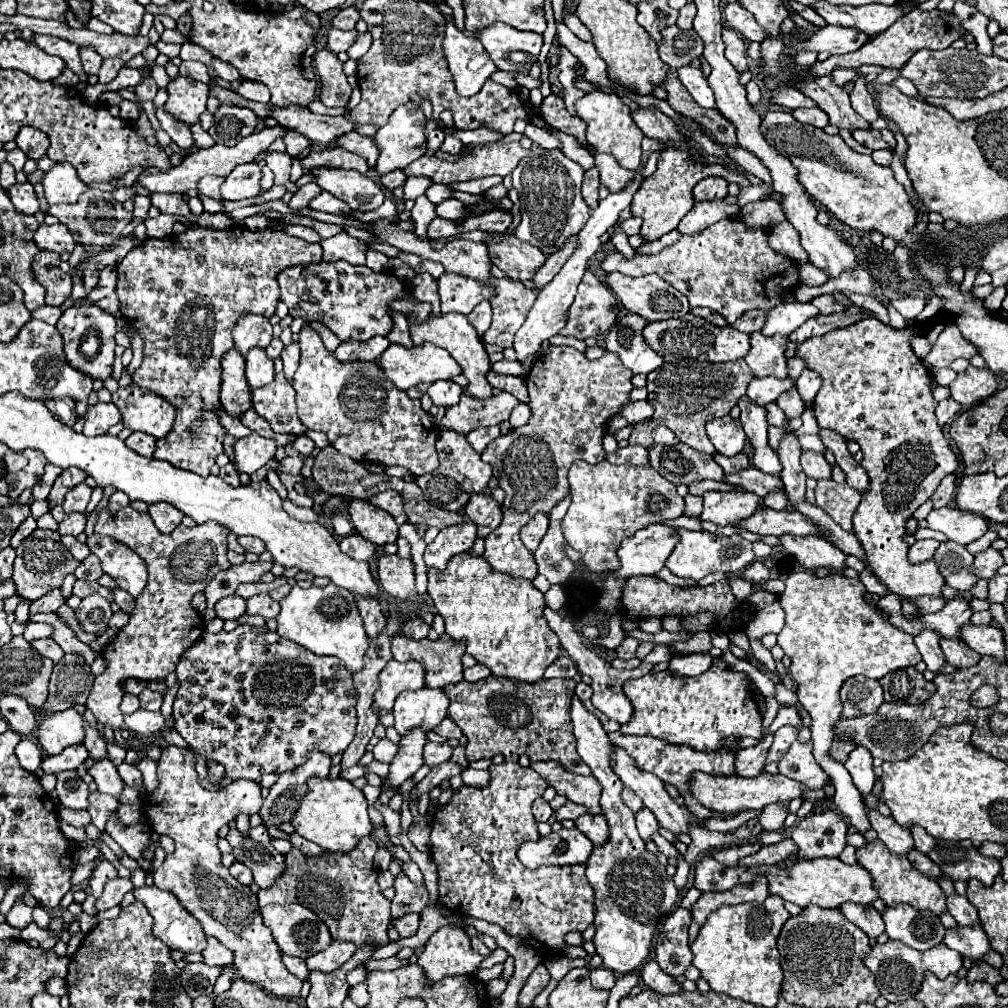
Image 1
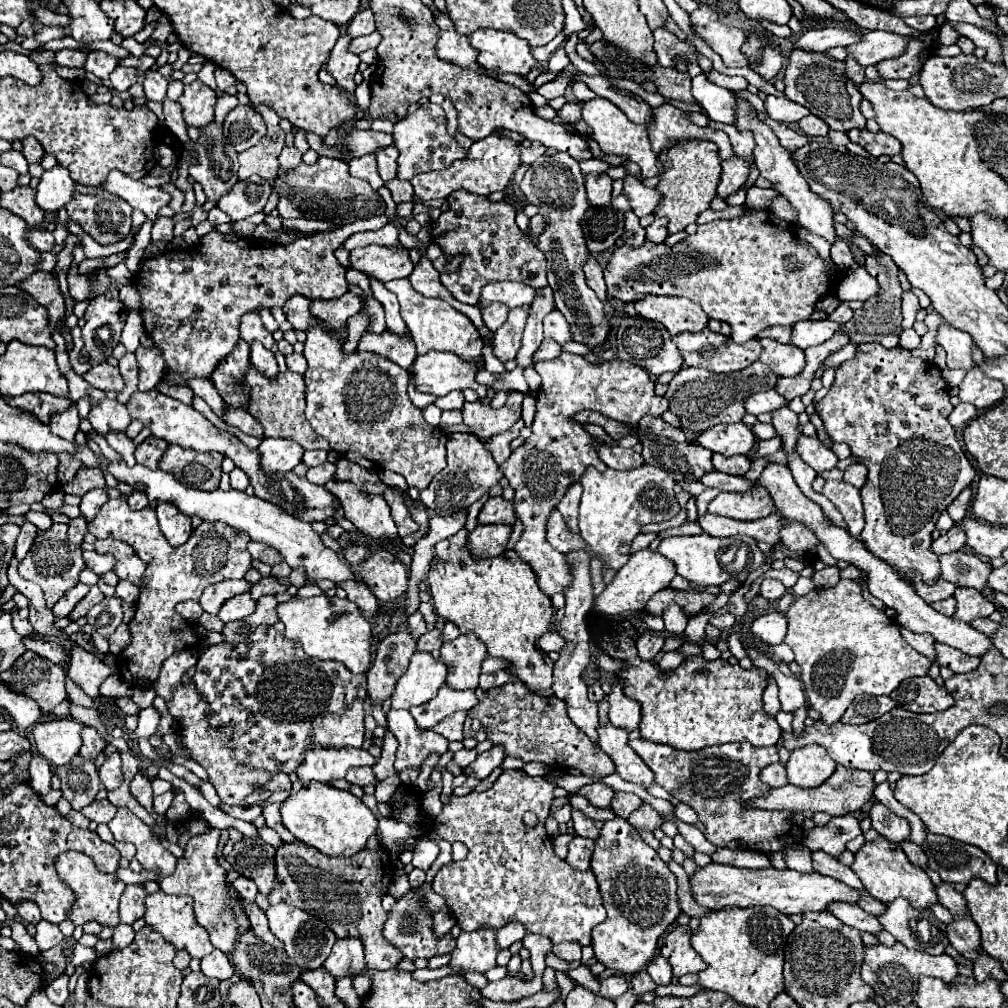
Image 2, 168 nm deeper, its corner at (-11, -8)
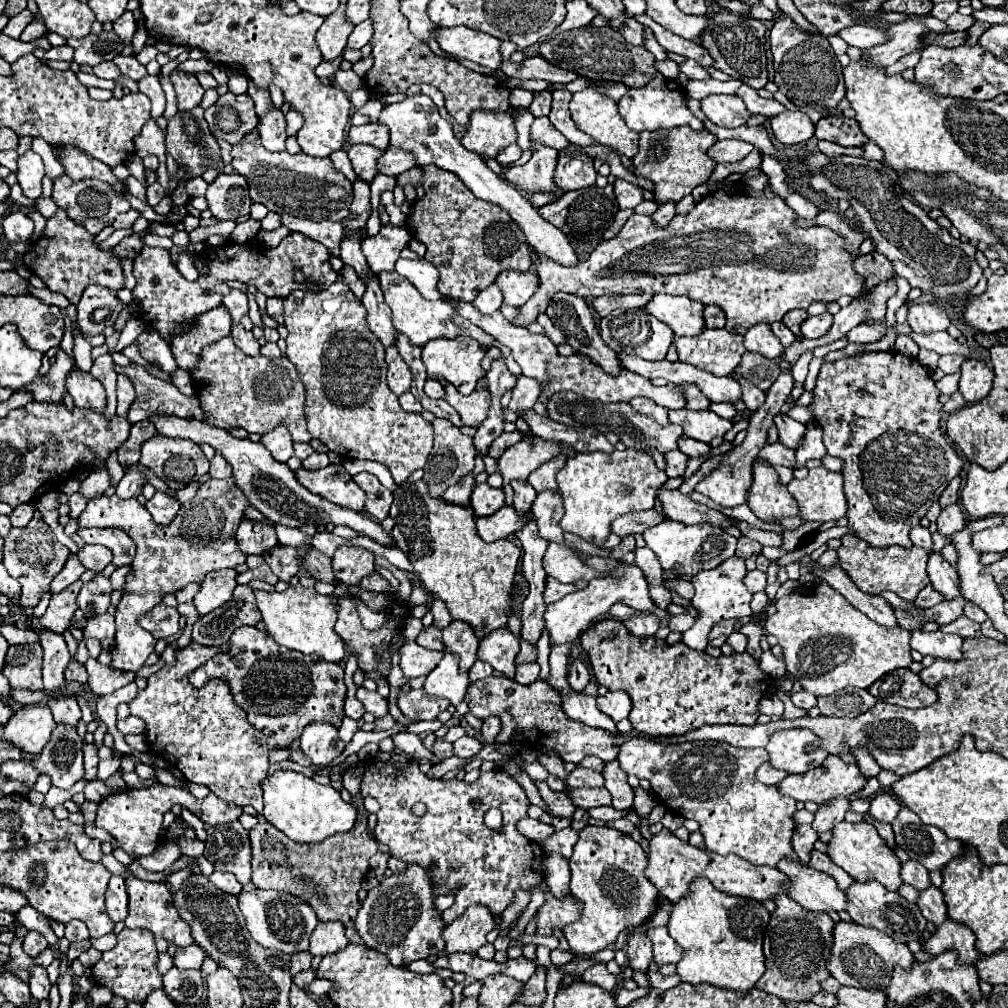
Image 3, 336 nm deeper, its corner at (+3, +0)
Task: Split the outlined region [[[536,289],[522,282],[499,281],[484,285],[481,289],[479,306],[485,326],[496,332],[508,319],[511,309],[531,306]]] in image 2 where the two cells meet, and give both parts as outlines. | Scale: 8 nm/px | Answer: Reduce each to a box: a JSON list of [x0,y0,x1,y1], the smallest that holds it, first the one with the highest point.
[[479,282,536,309],[481,302,511,332]]

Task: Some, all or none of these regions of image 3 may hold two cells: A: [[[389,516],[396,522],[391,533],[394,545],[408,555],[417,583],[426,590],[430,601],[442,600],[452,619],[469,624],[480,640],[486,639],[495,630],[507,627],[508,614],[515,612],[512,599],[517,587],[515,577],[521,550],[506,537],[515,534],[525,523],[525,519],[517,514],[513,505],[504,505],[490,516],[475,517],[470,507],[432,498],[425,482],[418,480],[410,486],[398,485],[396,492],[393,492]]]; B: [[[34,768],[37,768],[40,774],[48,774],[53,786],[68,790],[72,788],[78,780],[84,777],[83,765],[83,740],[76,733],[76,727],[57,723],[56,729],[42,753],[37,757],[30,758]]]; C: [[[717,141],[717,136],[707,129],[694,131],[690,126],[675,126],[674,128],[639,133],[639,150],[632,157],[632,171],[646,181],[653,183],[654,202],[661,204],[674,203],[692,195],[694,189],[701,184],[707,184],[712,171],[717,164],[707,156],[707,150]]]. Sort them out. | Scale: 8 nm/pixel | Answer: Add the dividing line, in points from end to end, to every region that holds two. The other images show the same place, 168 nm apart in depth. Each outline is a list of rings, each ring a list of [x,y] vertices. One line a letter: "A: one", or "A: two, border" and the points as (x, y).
A: two, border (475, 517), (476, 532), (482, 539), (488, 542), (496, 539), (505, 539)
B: one
C: one

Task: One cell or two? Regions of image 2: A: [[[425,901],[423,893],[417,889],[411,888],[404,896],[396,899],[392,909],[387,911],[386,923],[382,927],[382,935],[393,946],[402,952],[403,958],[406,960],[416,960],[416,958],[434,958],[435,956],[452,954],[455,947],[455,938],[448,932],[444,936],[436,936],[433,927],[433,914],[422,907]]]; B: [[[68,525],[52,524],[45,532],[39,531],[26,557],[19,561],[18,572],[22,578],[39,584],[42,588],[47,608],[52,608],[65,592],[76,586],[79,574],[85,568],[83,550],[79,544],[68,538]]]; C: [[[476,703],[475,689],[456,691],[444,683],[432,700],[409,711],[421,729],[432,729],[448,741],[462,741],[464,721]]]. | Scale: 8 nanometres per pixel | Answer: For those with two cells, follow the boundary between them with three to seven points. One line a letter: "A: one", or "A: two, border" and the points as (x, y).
A: one
B: one
C: two, border (467, 712), (464, 710), (454, 711), (430, 728)

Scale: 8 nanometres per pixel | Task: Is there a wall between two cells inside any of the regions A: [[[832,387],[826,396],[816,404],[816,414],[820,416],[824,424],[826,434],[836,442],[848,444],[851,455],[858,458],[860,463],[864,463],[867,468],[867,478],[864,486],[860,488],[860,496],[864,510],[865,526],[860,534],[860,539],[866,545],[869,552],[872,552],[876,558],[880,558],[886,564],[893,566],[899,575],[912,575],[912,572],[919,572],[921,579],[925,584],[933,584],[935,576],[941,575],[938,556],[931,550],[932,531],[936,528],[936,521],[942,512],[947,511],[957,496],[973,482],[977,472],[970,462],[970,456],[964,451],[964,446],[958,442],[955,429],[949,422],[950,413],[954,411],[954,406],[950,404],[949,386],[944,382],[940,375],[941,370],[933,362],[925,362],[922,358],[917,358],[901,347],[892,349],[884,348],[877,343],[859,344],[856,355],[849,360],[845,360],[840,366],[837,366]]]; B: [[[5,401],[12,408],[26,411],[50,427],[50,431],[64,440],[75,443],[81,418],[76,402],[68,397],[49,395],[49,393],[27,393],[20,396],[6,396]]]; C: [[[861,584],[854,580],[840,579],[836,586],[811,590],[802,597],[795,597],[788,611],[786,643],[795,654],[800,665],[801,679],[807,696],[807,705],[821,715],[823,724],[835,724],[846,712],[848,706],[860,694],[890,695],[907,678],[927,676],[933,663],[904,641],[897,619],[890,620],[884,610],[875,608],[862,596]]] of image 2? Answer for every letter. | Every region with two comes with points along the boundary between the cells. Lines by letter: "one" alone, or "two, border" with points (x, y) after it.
A: one
B: two, border (71, 401), (70, 405), (63, 411), (57, 411), (50, 418), (48, 424)
C: one

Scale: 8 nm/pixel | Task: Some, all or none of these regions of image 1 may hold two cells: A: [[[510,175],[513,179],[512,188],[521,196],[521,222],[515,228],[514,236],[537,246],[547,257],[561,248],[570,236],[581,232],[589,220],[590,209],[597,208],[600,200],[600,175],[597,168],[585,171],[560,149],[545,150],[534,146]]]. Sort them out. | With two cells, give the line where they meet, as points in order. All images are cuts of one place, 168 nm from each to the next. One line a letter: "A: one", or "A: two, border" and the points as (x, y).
A: two, border (586, 171), (581, 181), (581, 196), (590, 208)

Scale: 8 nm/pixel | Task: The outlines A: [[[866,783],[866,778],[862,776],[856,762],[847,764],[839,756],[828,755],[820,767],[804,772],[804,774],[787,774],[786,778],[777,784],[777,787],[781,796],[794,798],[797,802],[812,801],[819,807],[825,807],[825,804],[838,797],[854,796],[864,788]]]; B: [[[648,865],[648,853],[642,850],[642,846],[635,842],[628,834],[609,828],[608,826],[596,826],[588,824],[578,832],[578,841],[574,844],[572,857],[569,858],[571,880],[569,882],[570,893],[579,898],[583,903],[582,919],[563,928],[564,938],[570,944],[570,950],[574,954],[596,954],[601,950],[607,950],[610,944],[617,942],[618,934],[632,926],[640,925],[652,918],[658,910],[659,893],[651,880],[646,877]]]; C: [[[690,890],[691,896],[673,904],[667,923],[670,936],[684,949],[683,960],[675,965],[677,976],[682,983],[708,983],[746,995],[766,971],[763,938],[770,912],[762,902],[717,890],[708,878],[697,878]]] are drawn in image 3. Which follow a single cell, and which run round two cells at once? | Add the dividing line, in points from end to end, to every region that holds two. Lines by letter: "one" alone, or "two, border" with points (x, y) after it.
A: one
B: one
C: one

